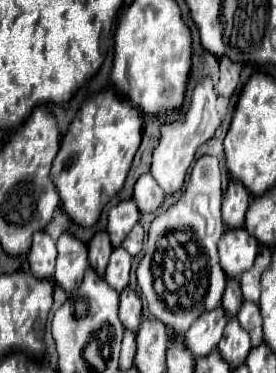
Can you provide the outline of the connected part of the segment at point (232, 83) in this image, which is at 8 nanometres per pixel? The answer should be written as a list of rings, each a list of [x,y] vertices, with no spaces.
[[[227,56],[221,58],[221,70],[219,70],[219,84],[217,92],[223,98],[231,98],[237,84],[239,84],[239,74],[241,74],[241,64],[231,62]]]

